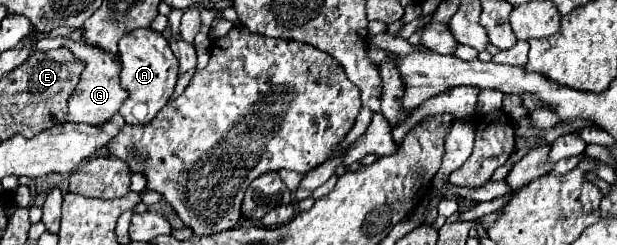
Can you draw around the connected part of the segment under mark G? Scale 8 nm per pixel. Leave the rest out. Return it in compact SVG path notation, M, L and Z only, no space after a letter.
M84 41L80 43L66 43L66 47L86 63L84 73L80 75L78 85L74 87L68 107L66 107L66 121L68 123L85 123L86 125L102 125L108 121L114 113L118 113L122 101L128 97L128 93L120 87L120 61L116 57L110 57L110 53L102 53L102 49L88 47Z

